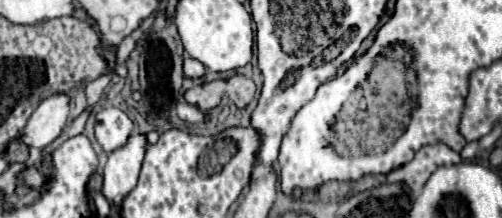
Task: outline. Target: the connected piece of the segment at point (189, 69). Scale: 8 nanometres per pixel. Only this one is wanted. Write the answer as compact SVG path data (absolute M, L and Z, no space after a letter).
M188 55L184 57L184 75L186 75L186 77L192 77L192 79L202 77L204 71L206 71L206 67L204 67L202 63L198 63L196 59L192 59L192 57L188 57Z

